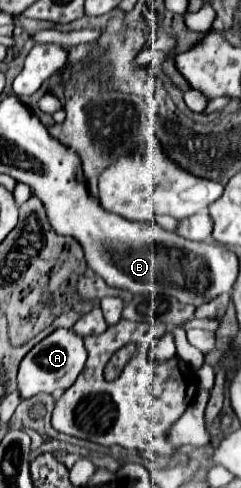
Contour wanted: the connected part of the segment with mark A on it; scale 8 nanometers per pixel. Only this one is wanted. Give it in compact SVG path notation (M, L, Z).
M53 331L49 337L45 337L41 343L37 343L21 361L19 367L19 393L23 399L33 397L37 393L53 393L57 389L67 389L77 379L77 375L83 371L87 359L87 351L83 345L83 339L69 331Z

